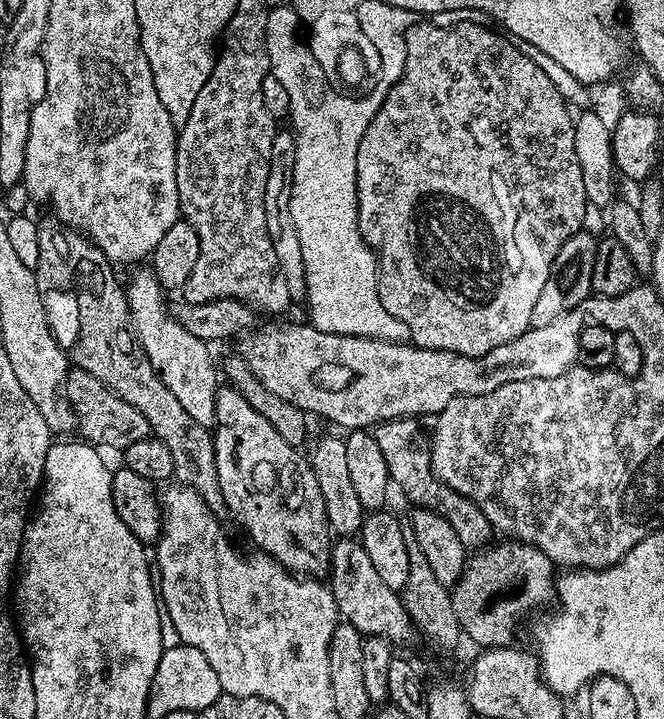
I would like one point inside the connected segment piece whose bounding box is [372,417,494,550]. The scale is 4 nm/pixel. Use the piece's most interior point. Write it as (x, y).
(407, 448)

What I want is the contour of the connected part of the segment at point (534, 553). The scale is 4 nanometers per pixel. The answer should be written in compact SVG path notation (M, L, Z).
M504 538L501 541L469 555L462 578L450 589L461 633L480 644L481 649L509 647L513 643L516 620L522 619L531 608L542 607L544 600L551 601L554 596L552 560L546 558L542 550L521 540Z

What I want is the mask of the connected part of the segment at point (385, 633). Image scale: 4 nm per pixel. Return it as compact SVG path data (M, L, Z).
M340 538L332 545L330 587L334 594L337 613L359 632L369 636L381 636L393 642L408 640L414 636L412 619L406 610L401 593L390 590L382 577L374 571L370 554L356 538Z

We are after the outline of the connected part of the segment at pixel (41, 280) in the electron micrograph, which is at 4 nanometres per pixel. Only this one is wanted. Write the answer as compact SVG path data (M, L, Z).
M52 218L43 221L38 247L38 264L34 271L40 289L53 290L58 286L67 288L77 296L81 329L78 330L76 344L70 349L71 363L98 378L98 382L102 382L118 398L133 404L142 418L146 418L151 435L170 446L175 479L195 490L212 512L223 513L225 507L218 486L213 433L186 414L186 406L174 398L154 366L150 366L150 358L146 358L136 340L132 314L128 310L128 294L125 285L116 281L117 269L84 233Z

